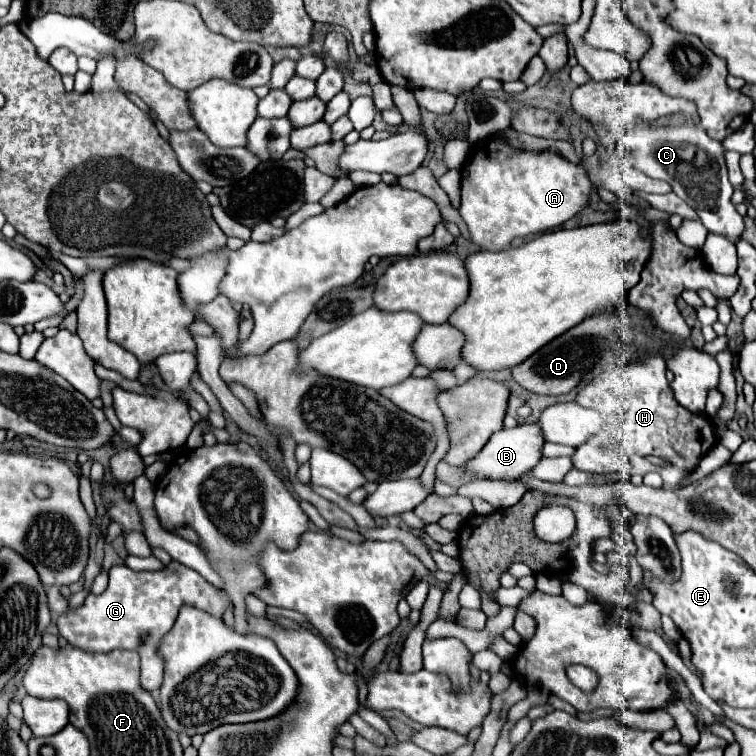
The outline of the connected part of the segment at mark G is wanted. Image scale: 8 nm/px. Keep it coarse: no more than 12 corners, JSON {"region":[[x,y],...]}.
{"region":[[109,569],[101,595],[57,619],[89,653],[137,651],[163,681],[157,641],[181,605],[221,617],[231,599],[197,571]]}

